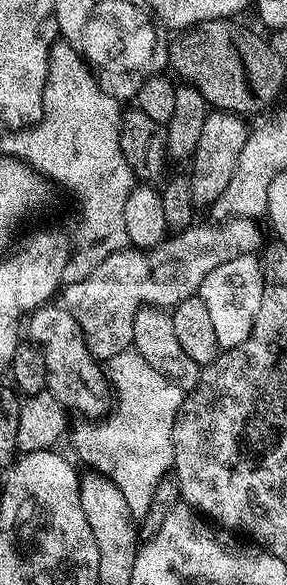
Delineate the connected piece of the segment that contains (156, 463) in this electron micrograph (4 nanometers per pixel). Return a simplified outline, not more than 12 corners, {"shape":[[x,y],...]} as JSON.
{"shape":[[132,349],[108,360],[115,410],[82,433],[85,465],[134,520],[173,466],[183,391]]}

